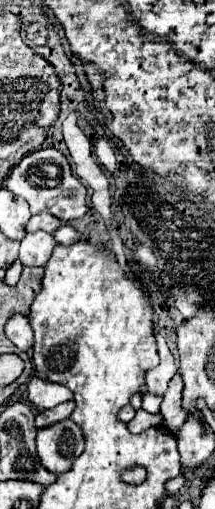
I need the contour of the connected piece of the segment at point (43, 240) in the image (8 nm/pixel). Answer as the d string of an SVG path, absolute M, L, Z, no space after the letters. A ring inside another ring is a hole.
M46 231L30 233L20 243L20 261L22 265L46 265L52 251L56 247L56 241Z

